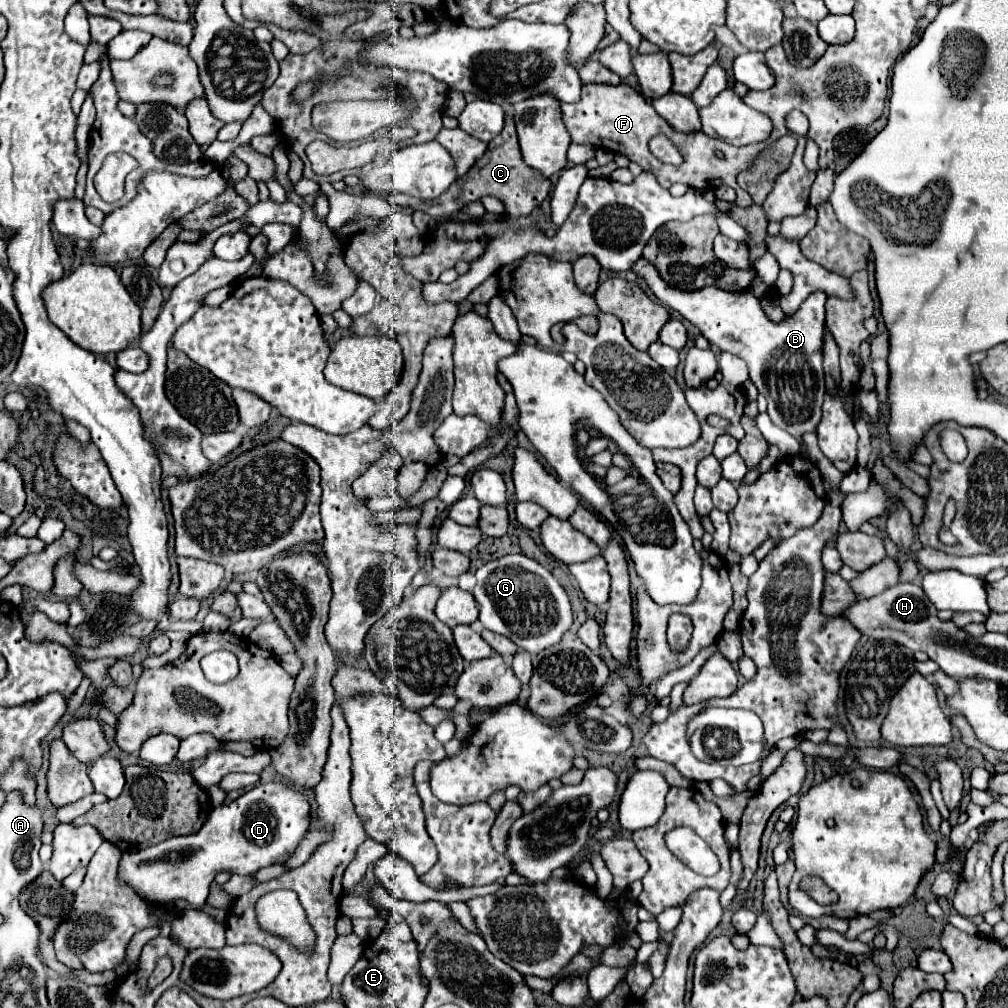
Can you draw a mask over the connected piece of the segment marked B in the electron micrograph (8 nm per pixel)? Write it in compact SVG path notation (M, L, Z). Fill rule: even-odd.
M638 259L634 263L634 271L648 281L654 295L662 303L684 315L692 325L696 325L702 331L702 335L710 341L710 345L720 347L722 351L734 353L744 361L748 361L750 379L756 383L758 391L766 397L768 415L774 425L782 427L798 441L802 441L804 433L816 431L816 425L820 423L822 415L820 407L826 393L824 371L822 371L826 293L820 291L812 293L792 319L784 319L782 323L774 325L750 291L726 293L718 287L704 287L700 291L686 293L680 289L672 289L662 281L658 271L644 259ZM744 311L746 311L746 323L736 323L736 319L730 319L730 315L732 317L742 315Z

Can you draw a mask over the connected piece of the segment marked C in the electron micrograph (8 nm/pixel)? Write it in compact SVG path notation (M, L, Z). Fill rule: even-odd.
M506 115L504 131L488 143L488 153L470 169L468 175L460 177L444 195L440 195L434 201L420 201L418 197L408 197L408 195L402 195L402 193L390 193L388 201L396 207L408 207L410 205L412 209L426 211L432 219L440 219L440 217L448 219L452 213L460 211L470 201L478 201L484 195L492 195L492 197L498 197L498 199L504 201L506 215L518 217L518 215L524 215L524 213L532 213L532 209L538 207L548 197L550 187L552 187L550 179L546 179L536 169L524 165L514 121L512 121L510 115ZM522 171L524 171L524 181L522 181Z

